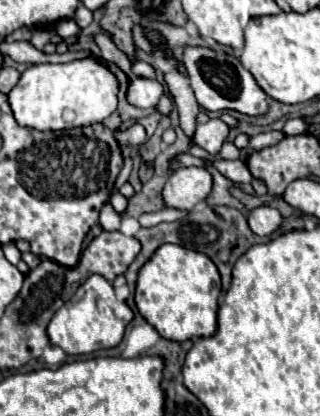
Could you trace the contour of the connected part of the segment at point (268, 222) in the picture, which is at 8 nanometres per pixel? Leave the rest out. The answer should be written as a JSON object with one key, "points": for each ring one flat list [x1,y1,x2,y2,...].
{"points":[[268,205,256,207,248,213,248,225,260,237,266,237,272,231,276,231,280,223,282,223,282,215,274,207,268,207]]}

